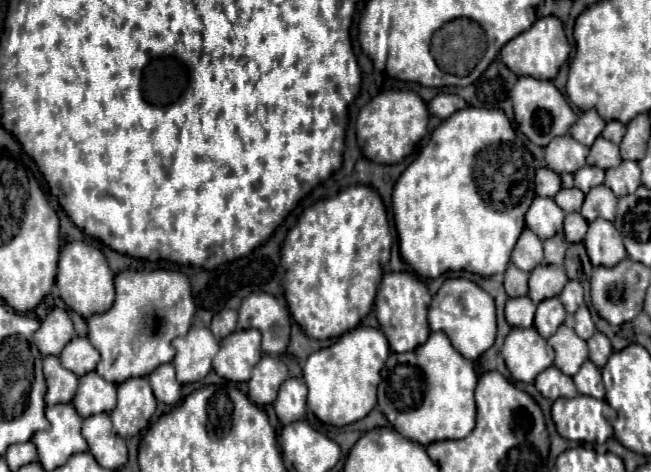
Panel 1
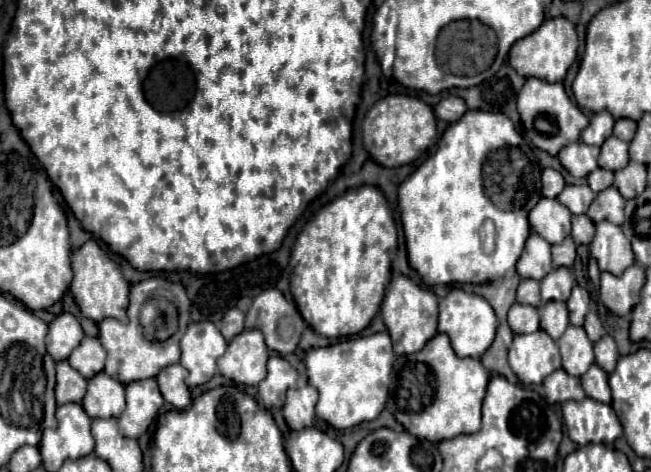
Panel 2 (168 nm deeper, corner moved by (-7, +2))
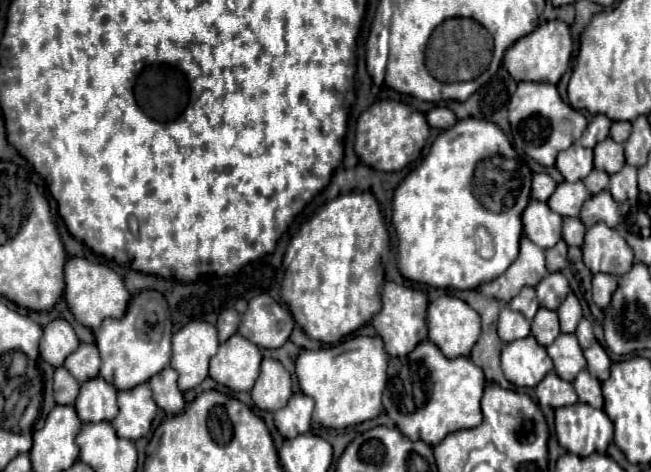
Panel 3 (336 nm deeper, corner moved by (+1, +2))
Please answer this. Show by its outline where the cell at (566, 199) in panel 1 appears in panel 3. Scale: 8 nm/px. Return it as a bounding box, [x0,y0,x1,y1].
[547,182,591,216]

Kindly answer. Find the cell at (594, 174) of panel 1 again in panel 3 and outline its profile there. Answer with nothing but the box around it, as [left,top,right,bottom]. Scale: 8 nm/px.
[583,170,609,194]

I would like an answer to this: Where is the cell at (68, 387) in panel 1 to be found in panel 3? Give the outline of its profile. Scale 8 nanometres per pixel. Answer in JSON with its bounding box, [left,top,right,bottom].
[55,368,79,404]

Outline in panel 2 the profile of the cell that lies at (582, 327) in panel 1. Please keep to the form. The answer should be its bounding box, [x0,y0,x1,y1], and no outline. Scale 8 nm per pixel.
[583,312,605,342]

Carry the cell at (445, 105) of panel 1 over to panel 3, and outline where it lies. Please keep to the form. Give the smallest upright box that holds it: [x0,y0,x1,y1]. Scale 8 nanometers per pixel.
[427,106,457,130]

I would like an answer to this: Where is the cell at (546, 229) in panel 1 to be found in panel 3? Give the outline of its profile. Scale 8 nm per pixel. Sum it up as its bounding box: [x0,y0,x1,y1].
[523,200,563,248]

